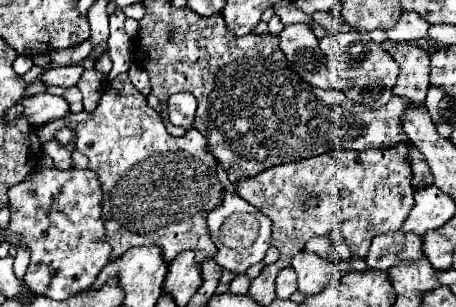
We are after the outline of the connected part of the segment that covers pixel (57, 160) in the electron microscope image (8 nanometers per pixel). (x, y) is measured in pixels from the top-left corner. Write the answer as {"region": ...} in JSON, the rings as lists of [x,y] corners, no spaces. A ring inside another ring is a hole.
{"region":[[[50,141],[48,145],[44,145],[43,151],[52,157],[56,169],[70,169],[70,167],[74,167],[74,165],[72,165],[72,155],[70,155],[70,151],[68,151],[66,147],[58,145],[58,141]]]}

